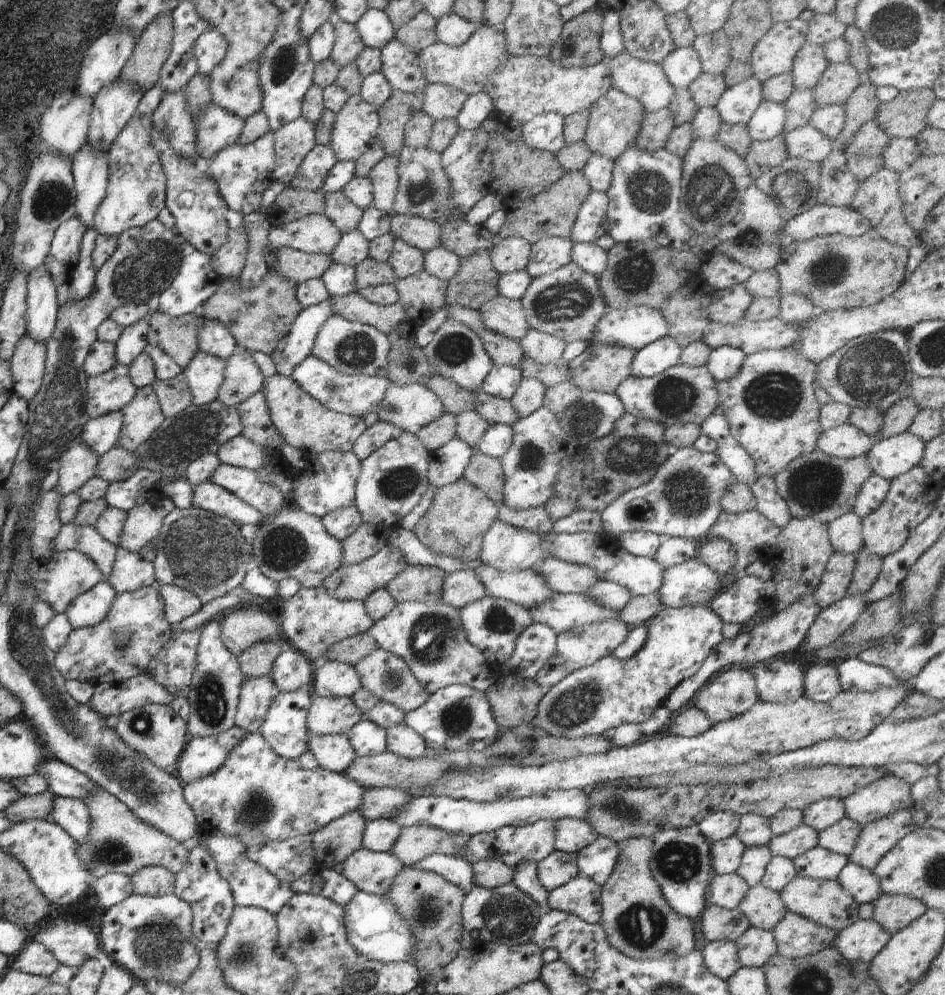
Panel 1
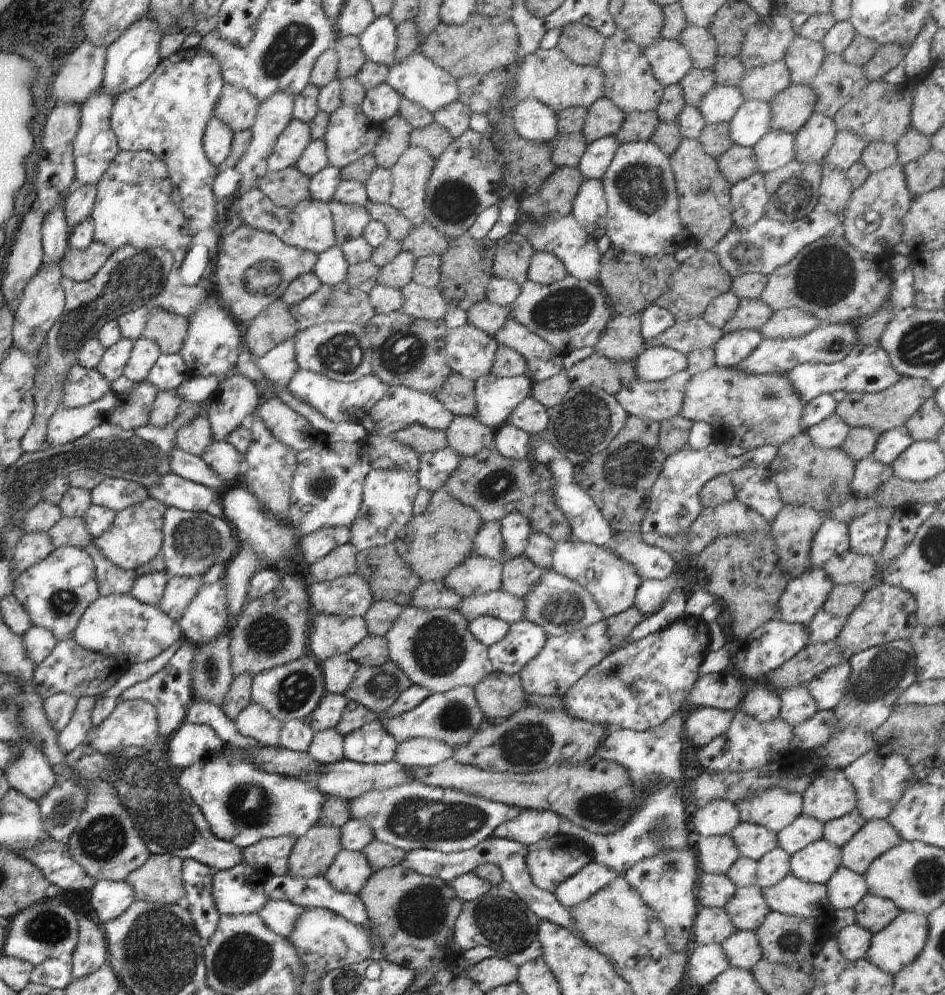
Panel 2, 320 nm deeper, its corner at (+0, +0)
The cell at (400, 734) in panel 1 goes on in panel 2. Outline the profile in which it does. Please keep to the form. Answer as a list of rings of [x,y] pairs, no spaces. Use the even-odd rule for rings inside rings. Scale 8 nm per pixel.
[[[414,737],[397,743],[394,761],[403,767],[431,767],[453,758],[453,749],[441,740]]]

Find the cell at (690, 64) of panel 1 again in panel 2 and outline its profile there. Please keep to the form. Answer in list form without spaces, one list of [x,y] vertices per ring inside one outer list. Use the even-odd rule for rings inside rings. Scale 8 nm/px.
[[[658,39],[642,50],[657,78],[665,87],[678,85],[693,67],[687,48],[677,40]]]

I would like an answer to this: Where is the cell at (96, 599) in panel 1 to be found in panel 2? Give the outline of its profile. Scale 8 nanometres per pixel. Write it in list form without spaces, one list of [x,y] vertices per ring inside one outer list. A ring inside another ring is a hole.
[[[131,594],[99,595],[80,617],[72,638],[90,652],[133,664],[148,662],[177,641],[180,643],[183,632],[175,618],[166,616],[154,605],[141,603]]]

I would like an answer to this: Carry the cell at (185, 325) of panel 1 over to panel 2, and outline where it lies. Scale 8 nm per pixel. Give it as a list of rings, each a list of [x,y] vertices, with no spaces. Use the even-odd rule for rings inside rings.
[[[158,306],[149,308],[146,328],[142,337],[154,341],[164,354],[180,352],[187,336],[187,320]]]

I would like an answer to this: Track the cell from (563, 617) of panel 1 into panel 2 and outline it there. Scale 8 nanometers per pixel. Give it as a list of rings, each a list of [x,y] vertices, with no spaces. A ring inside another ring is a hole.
[[[498,590],[461,598],[455,609],[468,622],[478,617],[490,616],[512,624],[523,620],[524,607],[523,598]]]

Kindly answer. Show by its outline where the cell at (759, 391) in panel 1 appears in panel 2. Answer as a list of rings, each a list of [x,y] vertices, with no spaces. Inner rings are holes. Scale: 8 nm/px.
[[[714,366],[690,377],[679,415],[693,423],[702,421],[709,424],[713,428],[714,440],[724,444],[738,445],[749,451],[762,445],[778,448],[793,436],[806,433],[801,427],[805,404],[801,398],[798,398],[795,387],[785,374],[744,375],[734,368]]]

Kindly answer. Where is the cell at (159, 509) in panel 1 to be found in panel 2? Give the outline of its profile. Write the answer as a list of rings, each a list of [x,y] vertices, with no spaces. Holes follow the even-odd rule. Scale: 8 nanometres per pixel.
[[[149,496],[140,504],[118,511],[112,526],[93,539],[96,548],[100,549],[100,552],[103,552],[104,556],[117,567],[135,571],[161,552],[163,514],[167,508],[164,503]]]

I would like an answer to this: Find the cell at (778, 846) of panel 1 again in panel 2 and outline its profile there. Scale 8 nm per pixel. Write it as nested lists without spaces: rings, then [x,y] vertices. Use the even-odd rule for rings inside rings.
[[[801,814],[792,824],[777,832],[777,843],[784,852],[792,856],[805,846],[822,839],[823,828],[824,825],[819,820]]]

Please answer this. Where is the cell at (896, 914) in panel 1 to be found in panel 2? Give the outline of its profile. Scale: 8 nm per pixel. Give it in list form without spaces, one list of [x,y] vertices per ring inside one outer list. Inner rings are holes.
[[[871,893],[864,895],[854,910],[856,911],[855,923],[872,934],[886,928],[901,913],[891,900],[874,896]]]

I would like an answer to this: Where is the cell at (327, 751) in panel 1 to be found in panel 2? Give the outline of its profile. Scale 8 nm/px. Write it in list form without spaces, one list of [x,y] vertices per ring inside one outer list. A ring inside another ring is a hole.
[[[336,728],[315,731],[306,754],[322,766],[344,760],[342,734]]]

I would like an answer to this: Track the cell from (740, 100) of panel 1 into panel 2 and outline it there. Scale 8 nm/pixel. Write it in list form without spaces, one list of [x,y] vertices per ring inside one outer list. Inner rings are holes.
[[[714,85],[697,109],[707,124],[729,123],[744,101],[740,87]]]

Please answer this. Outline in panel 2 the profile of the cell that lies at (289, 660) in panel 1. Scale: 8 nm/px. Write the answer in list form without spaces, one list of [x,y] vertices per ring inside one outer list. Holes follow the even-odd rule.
[[[310,654],[287,665],[258,673],[251,686],[251,702],[264,707],[280,722],[306,720],[325,695],[325,680],[320,663]]]

